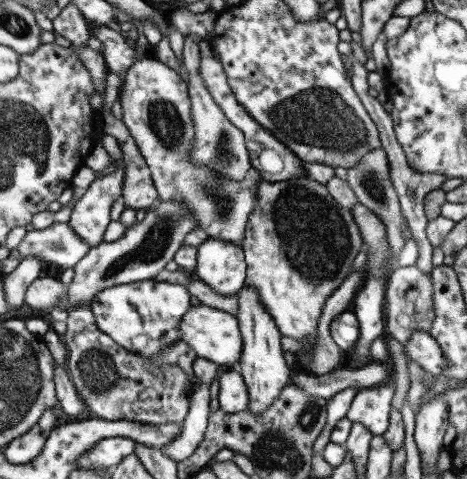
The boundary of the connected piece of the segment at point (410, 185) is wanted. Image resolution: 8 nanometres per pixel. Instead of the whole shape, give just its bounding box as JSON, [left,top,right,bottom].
[350,58,446,276]

